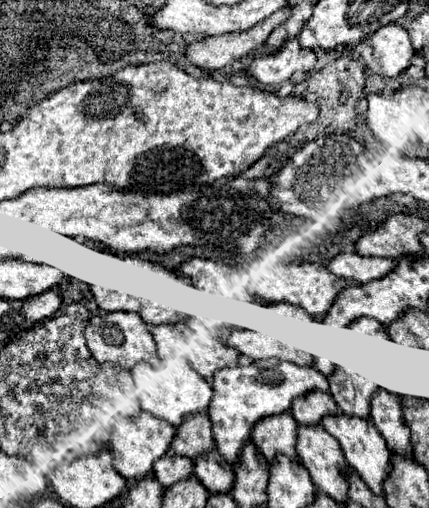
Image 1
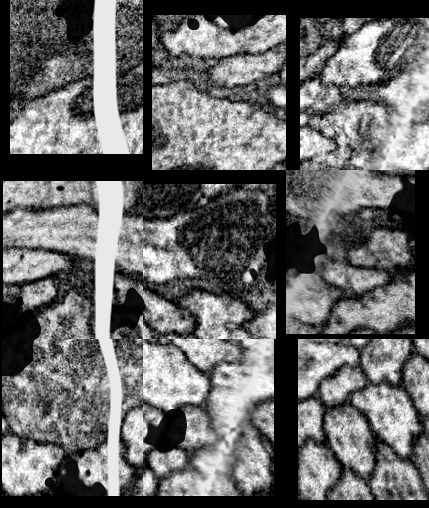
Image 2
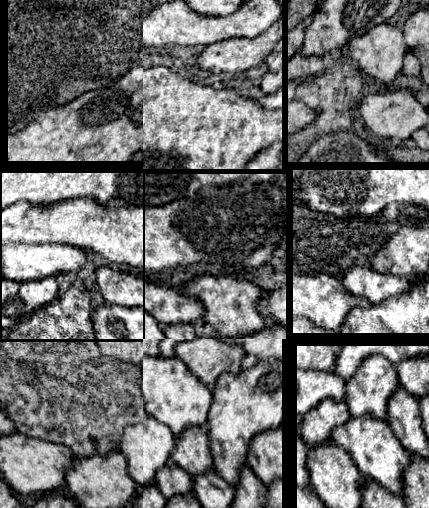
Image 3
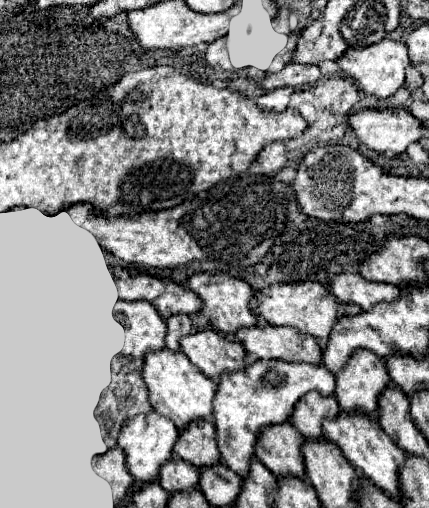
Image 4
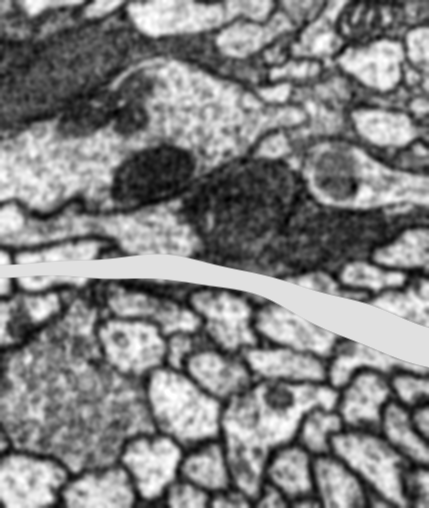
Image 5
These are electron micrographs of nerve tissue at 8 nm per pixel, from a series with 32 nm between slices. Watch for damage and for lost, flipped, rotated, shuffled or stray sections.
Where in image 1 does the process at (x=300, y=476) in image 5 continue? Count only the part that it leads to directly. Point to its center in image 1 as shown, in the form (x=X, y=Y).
(x=276, y=436)

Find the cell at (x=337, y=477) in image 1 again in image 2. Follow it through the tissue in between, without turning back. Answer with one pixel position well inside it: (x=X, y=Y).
(x=348, y=435)

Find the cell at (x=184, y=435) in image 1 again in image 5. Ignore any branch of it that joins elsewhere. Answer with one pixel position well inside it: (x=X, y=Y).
(x=206, y=470)

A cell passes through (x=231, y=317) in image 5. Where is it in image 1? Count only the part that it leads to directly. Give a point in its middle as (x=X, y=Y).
(x=216, y=286)

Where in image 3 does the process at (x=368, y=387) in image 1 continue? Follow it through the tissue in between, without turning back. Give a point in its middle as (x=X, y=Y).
(x=369, y=390)

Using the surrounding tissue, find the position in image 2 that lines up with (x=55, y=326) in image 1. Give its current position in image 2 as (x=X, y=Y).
(x=53, y=315)

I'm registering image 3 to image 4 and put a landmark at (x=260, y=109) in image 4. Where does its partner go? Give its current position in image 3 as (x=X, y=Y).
(x=258, y=111)

